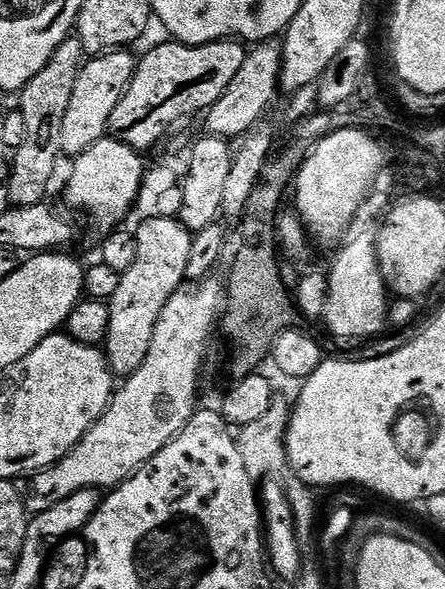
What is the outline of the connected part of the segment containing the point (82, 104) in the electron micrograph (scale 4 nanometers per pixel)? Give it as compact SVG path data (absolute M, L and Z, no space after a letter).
M110 52L90 57L82 65L75 80L75 92L71 92L71 104L67 104L67 116L63 116L57 141L62 155L76 156L87 152L91 144L106 137L111 112L115 112L115 104L119 104L125 89L129 87L133 73L137 71L137 63L138 59L132 58L129 52Z

